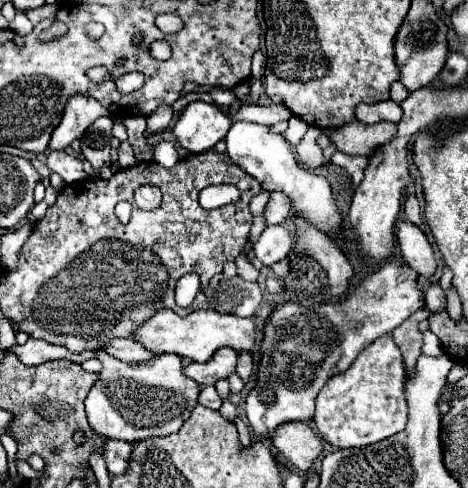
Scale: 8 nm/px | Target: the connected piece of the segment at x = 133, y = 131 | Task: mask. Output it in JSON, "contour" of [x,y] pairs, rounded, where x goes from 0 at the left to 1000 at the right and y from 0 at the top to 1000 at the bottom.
{"contour":[[[276,240],[267,244],[267,260],[276,268],[276,293],[284,297],[288,314],[306,309],[306,314],[323,314],[327,297],[318,297],[306,281],[310,273],[310,240]]]}

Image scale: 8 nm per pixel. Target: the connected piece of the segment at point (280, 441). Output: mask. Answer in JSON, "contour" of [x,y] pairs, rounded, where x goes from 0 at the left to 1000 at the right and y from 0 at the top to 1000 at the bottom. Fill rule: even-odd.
{"contour":[[[609,867],[583,895],[583,916],[605,928],[639,965],[660,965],[686,936],[690,900],[656,867]]]}

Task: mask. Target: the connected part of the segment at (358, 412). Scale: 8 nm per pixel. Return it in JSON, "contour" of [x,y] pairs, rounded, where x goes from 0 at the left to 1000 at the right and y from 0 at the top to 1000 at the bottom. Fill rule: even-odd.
{"contour":[[[835,686],[801,695],[780,711],[737,764],[712,768],[677,809],[673,871],[686,895],[729,920],[780,916],[818,904],[870,871],[865,756],[853,711]]]}

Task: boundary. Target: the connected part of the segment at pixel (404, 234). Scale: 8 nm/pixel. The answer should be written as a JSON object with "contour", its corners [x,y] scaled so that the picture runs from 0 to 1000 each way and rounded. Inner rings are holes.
{"contour":[[[853,453],[848,490],[853,490],[853,506],[857,506],[865,539],[874,539],[874,547],[891,555],[891,564],[921,572],[929,564],[934,539],[929,539],[925,506],[912,494],[908,477],[874,453]]]}

